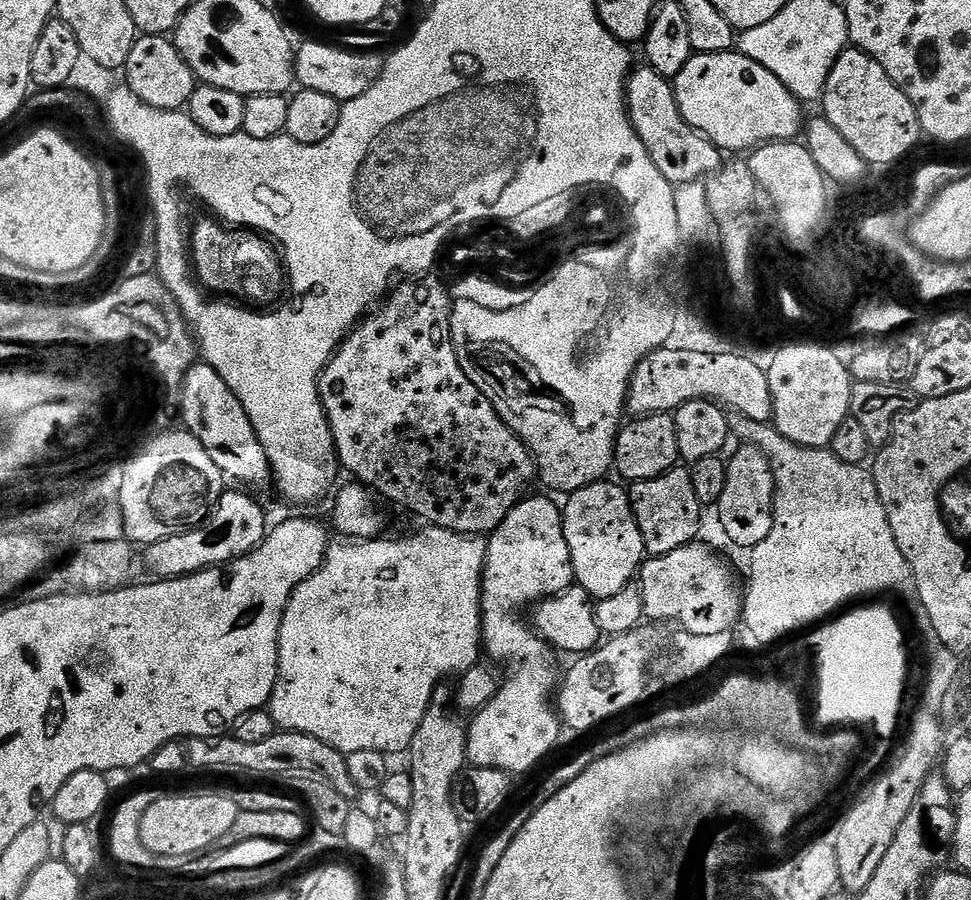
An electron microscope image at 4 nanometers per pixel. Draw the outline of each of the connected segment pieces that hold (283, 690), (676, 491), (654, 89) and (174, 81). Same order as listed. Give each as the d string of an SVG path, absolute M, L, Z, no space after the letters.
M445 528L423 529L417 536L408 536L405 540L354 540L340 538L329 543L328 553L324 555L322 566L310 578L306 578L292 592L286 606L286 614L280 627L280 645L278 646L278 678L272 691L272 699L266 708L271 712L277 729L286 732L301 732L314 738L322 738L334 750L350 753L354 750L378 750L385 754L392 752L407 753L414 734L417 733L428 709L432 706L435 688L443 685L447 676L455 677L470 668L475 668L482 656L482 637L480 634L480 589L484 579L484 563L488 553L488 542L484 536L467 536Z
M683 467L671 468L658 478L635 481L627 489L638 530L642 530L644 551L649 557L665 556L670 554L670 550L678 550L678 546L691 544L699 537L696 535L700 532L702 506L698 494L694 494L691 471Z
M651 66L643 67L637 67L629 75L626 99L628 116L632 119L638 138L642 138L642 146L646 146L654 166L658 166L658 170L662 170L664 177L674 186L711 176L720 169L721 149L705 138L697 128L690 126L686 118L682 118L682 110L676 101L669 77L660 76Z
M137 35L134 46L130 50L130 58L126 58L122 75L126 79L126 87L142 102L150 107L167 112L179 112L187 105L188 99L198 86L196 75L182 58L175 43L168 36Z

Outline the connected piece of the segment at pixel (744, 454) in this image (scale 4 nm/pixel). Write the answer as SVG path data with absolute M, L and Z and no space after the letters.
M745 443L727 461L726 490L718 505L720 511L720 528L728 535L732 544L751 550L766 538L772 528L772 507L776 484L772 480L770 457L755 444Z

